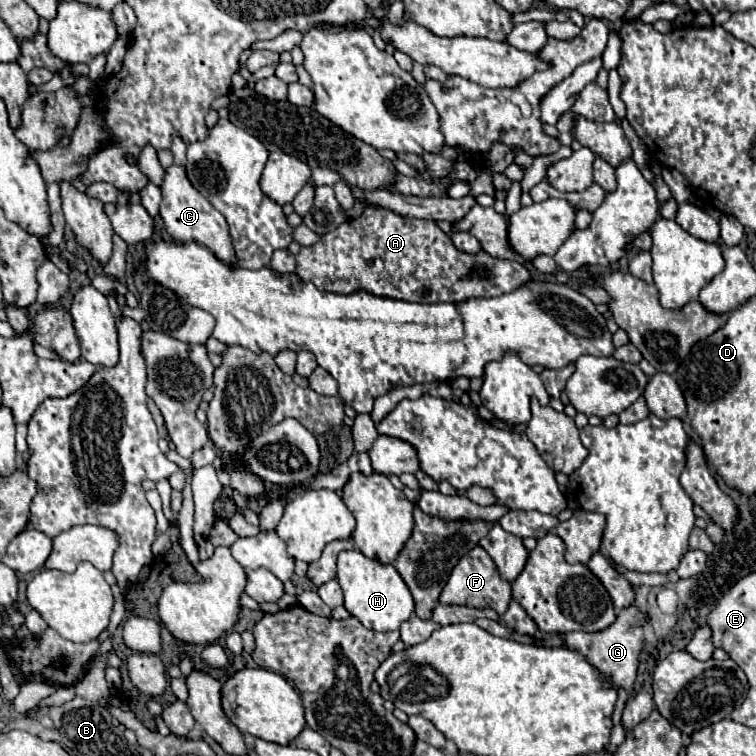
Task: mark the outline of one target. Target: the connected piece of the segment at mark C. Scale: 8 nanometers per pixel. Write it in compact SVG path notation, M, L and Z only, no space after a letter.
M171 164L169 168L165 168L165 178L161 184L161 208L159 214L165 222L167 232L173 236L173 240L177 242L197 242L207 246L219 260L227 262L227 264L235 264L235 252L231 246L231 238L229 238L229 228L225 218L221 216L219 210L215 210L207 198L203 198L193 184L189 182L185 168Z

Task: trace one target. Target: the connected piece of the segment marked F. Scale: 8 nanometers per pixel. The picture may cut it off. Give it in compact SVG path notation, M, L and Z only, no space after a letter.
M475 546L467 556L459 560L459 564L453 568L439 602L441 604L463 604L463 606L473 606L473 608L493 608L499 616L507 610L507 604L511 600L511 584L501 580L495 568L495 562L489 558L489 554L481 548Z

